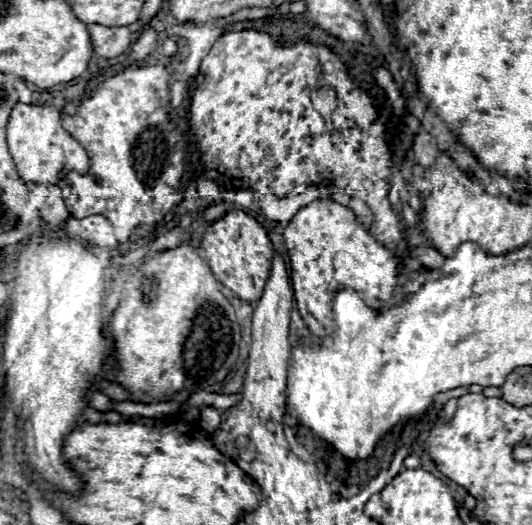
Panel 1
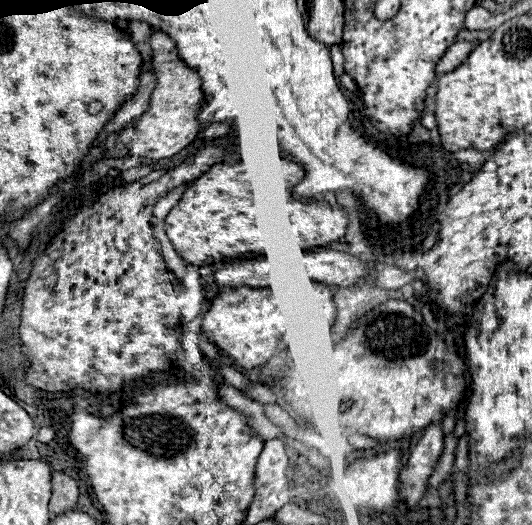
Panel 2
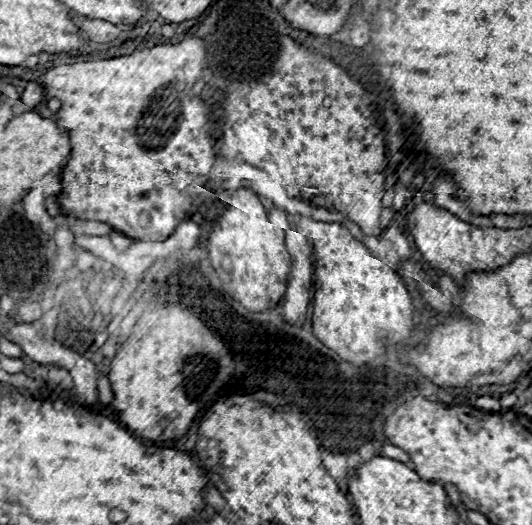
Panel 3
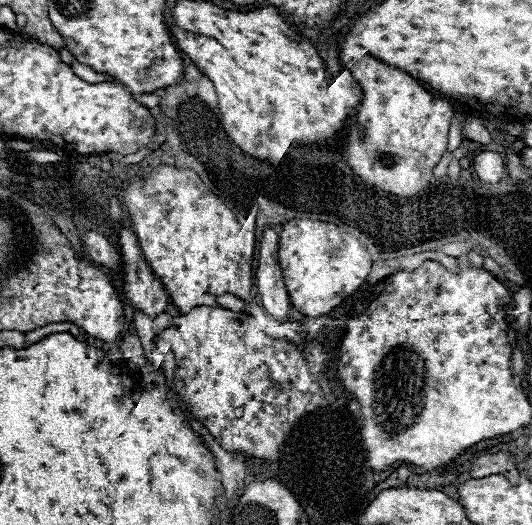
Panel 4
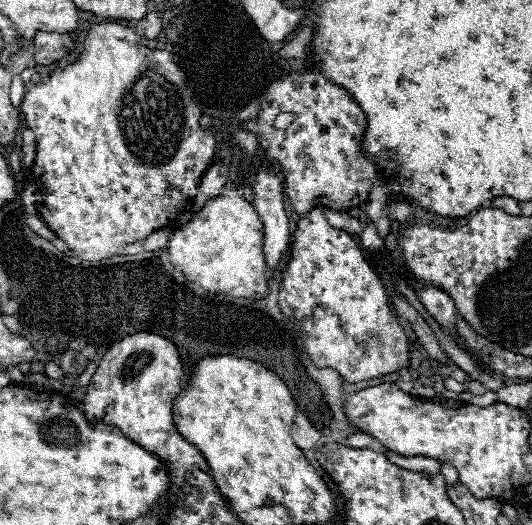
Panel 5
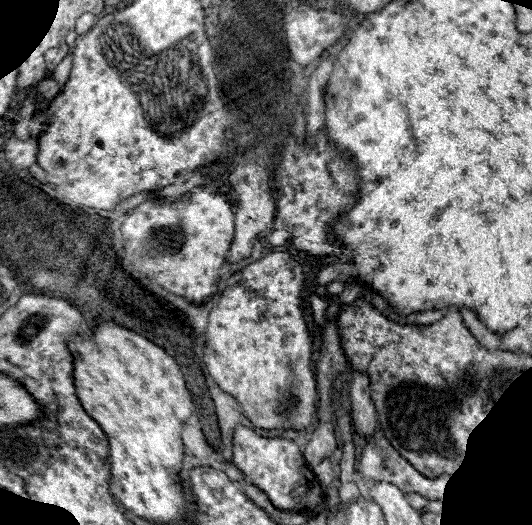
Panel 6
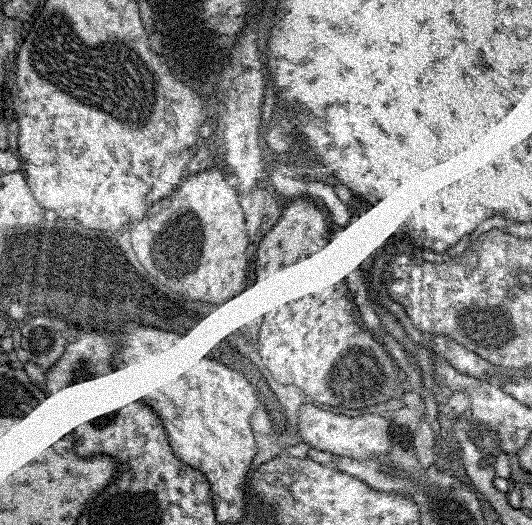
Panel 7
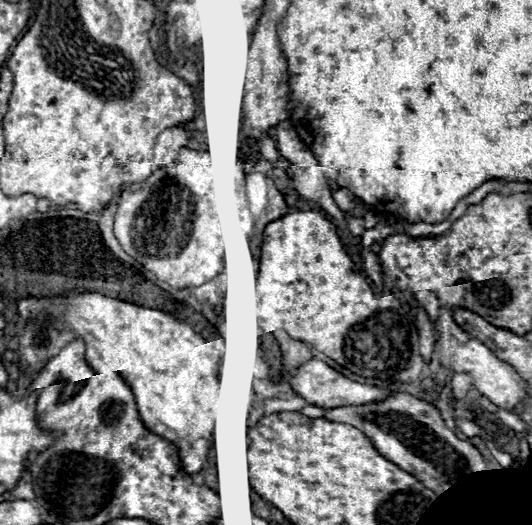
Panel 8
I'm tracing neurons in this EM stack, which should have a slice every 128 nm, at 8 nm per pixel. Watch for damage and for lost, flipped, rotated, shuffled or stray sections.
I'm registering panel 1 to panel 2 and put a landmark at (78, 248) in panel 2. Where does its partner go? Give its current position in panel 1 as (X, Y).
(330, 107)

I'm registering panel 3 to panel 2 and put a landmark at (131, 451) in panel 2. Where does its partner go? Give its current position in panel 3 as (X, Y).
(147, 103)

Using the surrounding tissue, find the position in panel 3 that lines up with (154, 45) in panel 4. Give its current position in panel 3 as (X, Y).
(364, 502)

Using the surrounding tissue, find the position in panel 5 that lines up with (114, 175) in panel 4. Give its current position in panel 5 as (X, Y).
(415, 368)

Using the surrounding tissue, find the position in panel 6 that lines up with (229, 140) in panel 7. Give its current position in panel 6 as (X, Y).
(247, 171)

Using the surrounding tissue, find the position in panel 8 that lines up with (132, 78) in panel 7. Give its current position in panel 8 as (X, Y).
(129, 67)

